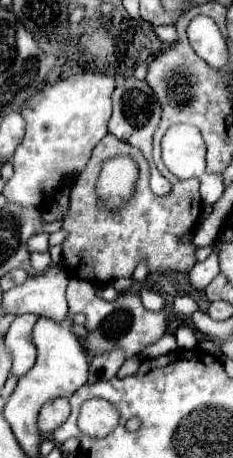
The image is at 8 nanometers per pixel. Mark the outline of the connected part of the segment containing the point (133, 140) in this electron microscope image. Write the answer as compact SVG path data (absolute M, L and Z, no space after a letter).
M131 76L131 78L117 84L117 88L113 92L113 116L109 122L109 132L143 152L145 160L149 162L149 170L151 170L151 190L155 194L167 194L169 192L169 180L165 176L161 176L161 172L155 168L155 164L151 160L153 134L155 134L159 122L161 122L161 106L153 98L153 90L149 88L147 82L141 82L141 80Z

